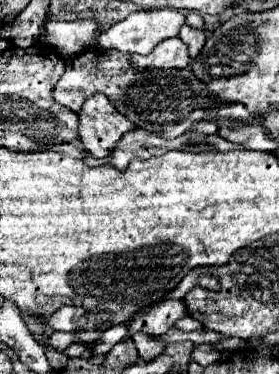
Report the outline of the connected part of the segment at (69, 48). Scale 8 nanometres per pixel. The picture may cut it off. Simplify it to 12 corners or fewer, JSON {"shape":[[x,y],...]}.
{"shape":[[47,19],[39,41],[61,57],[89,49],[99,35],[93,19]]}

